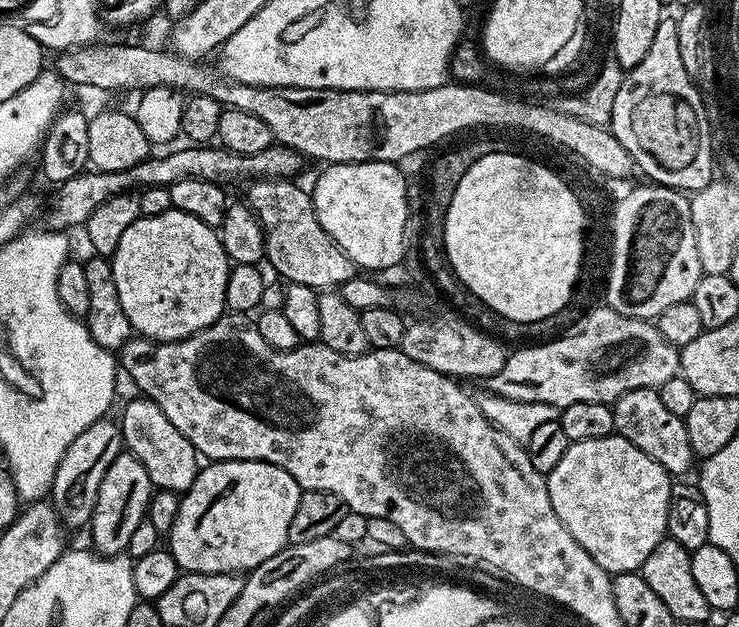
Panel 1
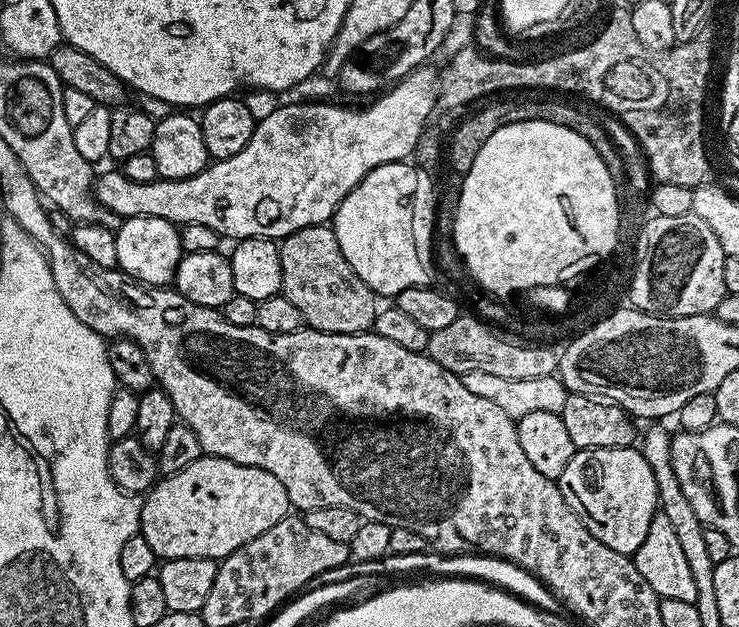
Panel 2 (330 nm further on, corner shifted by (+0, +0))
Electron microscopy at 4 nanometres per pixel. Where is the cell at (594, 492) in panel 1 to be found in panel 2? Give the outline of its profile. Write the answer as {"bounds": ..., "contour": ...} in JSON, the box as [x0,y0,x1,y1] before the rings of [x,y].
{"bounds":[558,447,658,556],"contour":[[[635,447],[614,450],[581,448],[572,455],[570,462],[566,462],[566,470],[562,470],[558,483],[566,506],[578,514],[582,526],[586,526],[586,530],[590,530],[598,542],[627,556],[635,554],[638,546],[646,542],[646,530],[650,530],[650,522],[658,515],[658,490],[643,451]]]}

